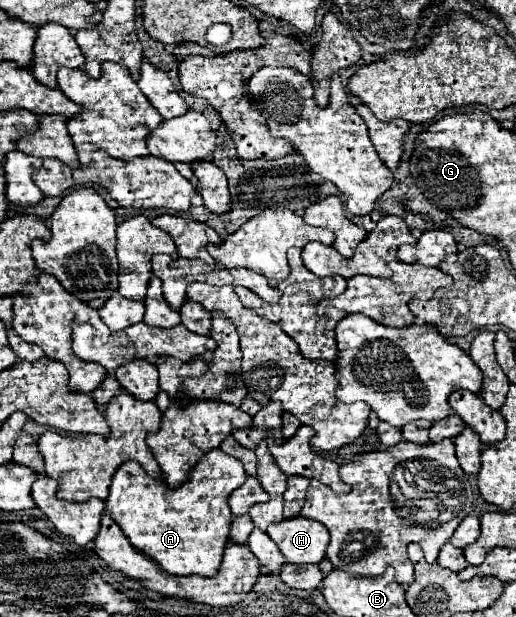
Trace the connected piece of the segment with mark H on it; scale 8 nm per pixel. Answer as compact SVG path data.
M300 515L284 519L278 525L270 525L266 533L278 545L286 561L296 565L318 565L324 559L330 541L328 529L322 523Z

